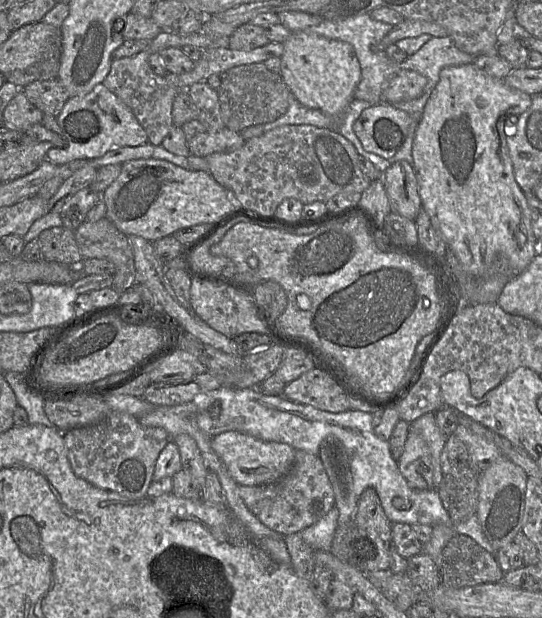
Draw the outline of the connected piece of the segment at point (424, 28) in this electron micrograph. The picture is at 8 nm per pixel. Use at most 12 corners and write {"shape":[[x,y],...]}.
{"shape":[[405,18],[394,25],[374,52],[385,51],[399,40],[429,34],[446,37],[436,23]]}

